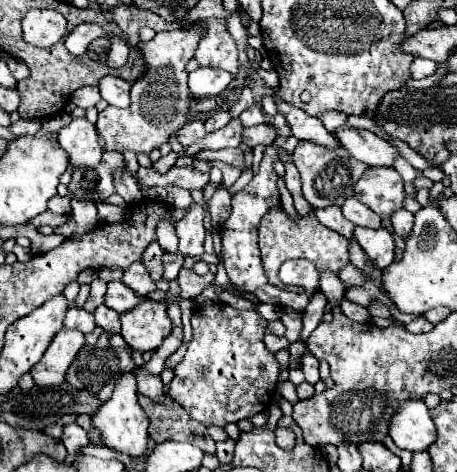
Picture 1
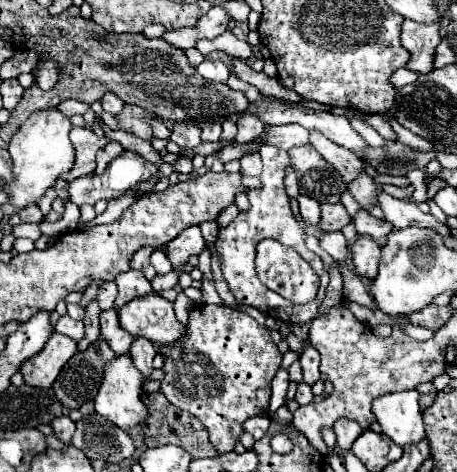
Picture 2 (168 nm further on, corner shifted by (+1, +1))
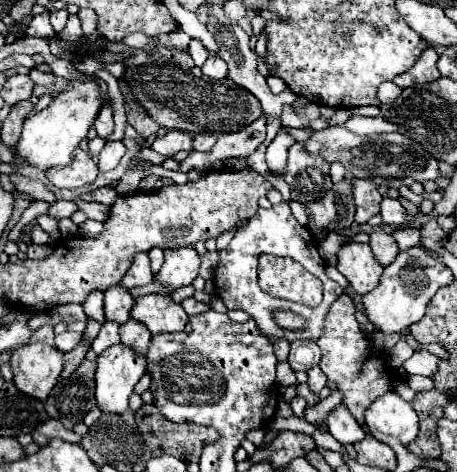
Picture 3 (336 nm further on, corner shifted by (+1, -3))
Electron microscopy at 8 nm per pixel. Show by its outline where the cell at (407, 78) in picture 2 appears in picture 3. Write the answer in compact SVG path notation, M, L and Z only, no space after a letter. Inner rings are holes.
M383 82L377 90L377 100L381 100L381 104L389 104L393 102L397 96L401 94L401 88L395 86L393 82Z

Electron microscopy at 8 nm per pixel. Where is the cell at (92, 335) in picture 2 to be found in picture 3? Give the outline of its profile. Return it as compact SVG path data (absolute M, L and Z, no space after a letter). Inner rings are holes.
M79 344L73 352L67 352L63 358L63 372L61 372L61 378L69 378L71 372L77 370L77 366L85 360L85 354L87 354L87 346L85 344Z

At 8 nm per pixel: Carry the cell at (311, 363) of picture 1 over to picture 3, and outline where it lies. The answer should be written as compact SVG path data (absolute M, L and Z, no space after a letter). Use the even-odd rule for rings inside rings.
M319 366L311 368L307 374L309 374L309 380L307 380L309 388L311 388L315 394L319 394L319 392L325 388L325 384L327 384L327 376L321 372Z

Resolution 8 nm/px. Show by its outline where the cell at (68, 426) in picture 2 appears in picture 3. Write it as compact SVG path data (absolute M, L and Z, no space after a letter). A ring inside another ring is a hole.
M47 420L47 422L41 422L33 432L33 442L39 444L39 446L45 446L49 442L49 438L57 436L65 442L73 442L73 444L79 444L81 442L81 436L77 436L73 430L67 430L59 420Z

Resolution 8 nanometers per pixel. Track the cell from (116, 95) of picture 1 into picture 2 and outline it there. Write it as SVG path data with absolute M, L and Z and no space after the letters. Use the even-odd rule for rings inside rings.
M109 92L109 94L105 94L105 96L101 98L101 104L103 104L103 110L105 110L105 112L111 112L111 114L115 116L115 114L121 112L121 108L123 108L125 102L123 102L117 94Z

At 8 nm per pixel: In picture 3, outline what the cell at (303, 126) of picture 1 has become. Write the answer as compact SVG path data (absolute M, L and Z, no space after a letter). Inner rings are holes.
M351 180L353 182L353 198L355 198L355 222L357 224L367 224L367 220L375 214L379 214L379 204L383 200L383 196L377 190L377 184L371 180Z

